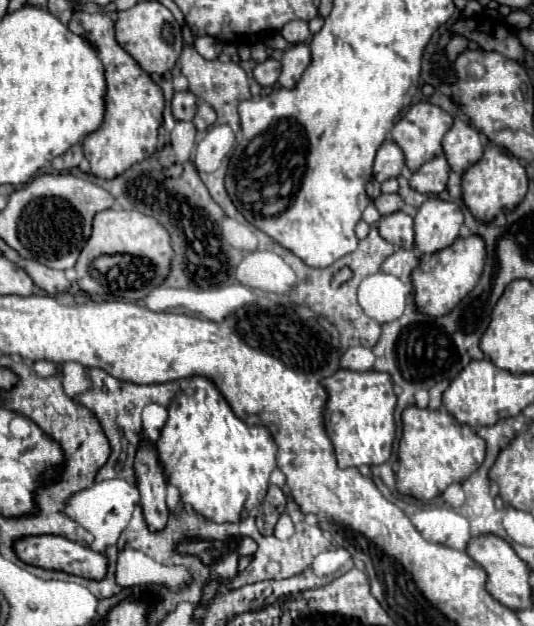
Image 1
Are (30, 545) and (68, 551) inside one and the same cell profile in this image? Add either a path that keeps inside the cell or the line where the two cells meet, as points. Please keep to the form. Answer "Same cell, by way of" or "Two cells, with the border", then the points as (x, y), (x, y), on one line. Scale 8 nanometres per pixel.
Same cell, by way of (39, 540), (68, 548)

